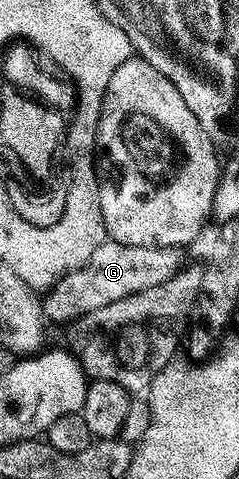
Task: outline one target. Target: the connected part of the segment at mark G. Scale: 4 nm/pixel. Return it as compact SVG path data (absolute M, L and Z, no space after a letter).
M105 240L78 270L68 272L60 277L58 283L52 284L44 293L41 300L43 314L50 323L65 322L65 324L69 324L74 322L76 318L85 315L85 313L89 313L98 307L107 306L110 302L115 302L119 298L159 286L180 271L183 264L180 255L182 253L176 248L124 246L112 240Z

